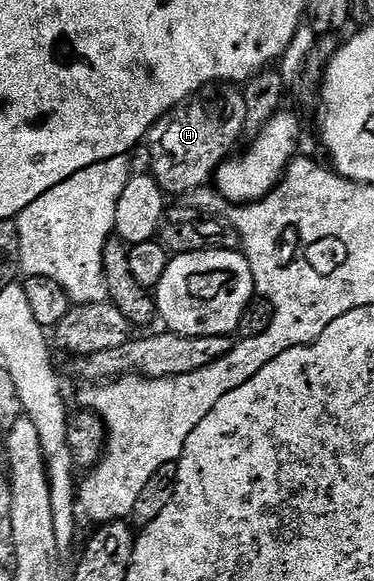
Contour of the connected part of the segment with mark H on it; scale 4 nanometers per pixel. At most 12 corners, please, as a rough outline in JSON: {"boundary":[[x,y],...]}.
{"boundary":[[235,84],[204,86],[151,130],[164,195],[214,179],[240,144]]}

